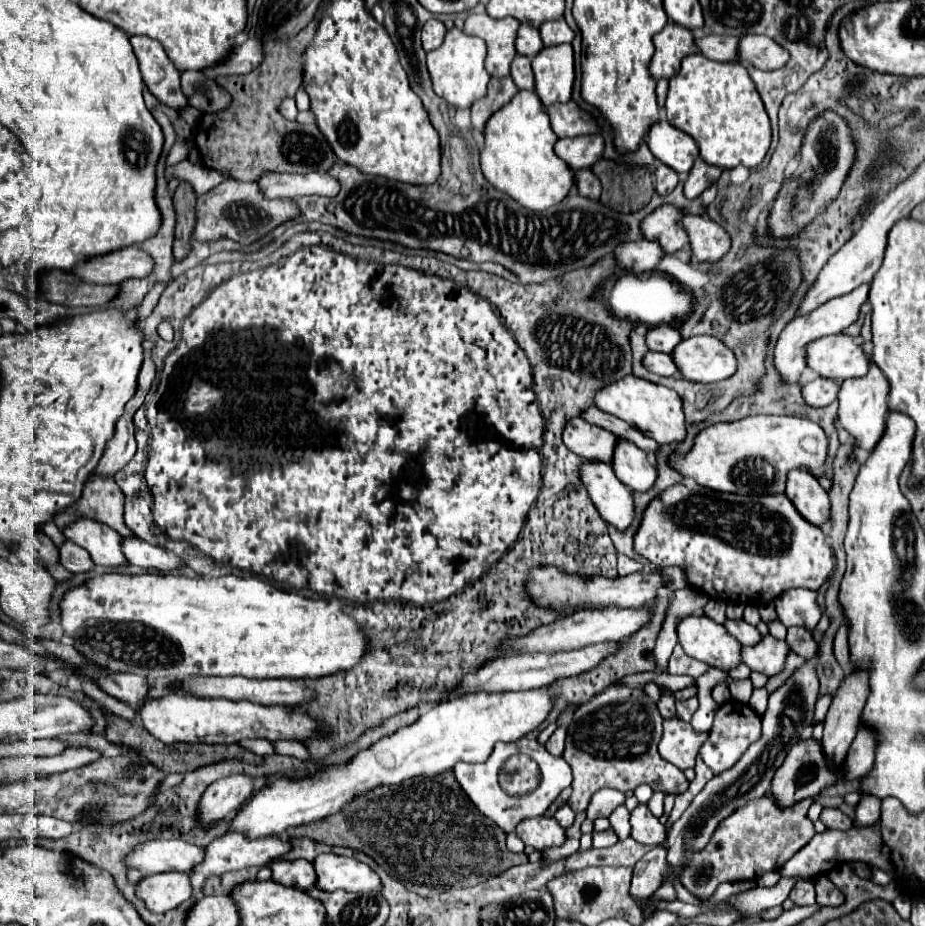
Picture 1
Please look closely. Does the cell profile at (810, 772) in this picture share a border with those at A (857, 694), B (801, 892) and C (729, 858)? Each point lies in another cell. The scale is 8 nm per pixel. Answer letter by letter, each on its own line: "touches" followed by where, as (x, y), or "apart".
A: touches (825, 760)
B: apart
C: touches (789, 806)

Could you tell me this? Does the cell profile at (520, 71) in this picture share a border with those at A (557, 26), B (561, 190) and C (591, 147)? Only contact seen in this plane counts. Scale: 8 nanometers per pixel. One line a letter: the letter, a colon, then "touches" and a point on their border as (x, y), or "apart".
A: apart
B: touches (526, 89)
C: apart

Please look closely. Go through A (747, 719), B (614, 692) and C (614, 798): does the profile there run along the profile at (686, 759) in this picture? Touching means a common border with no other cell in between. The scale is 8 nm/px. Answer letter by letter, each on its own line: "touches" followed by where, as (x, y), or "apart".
A: touches (702, 743)
B: touches (660, 754)
C: apart

